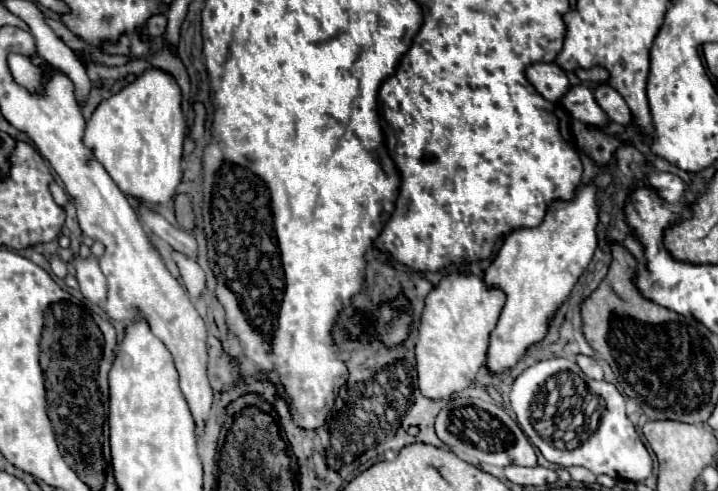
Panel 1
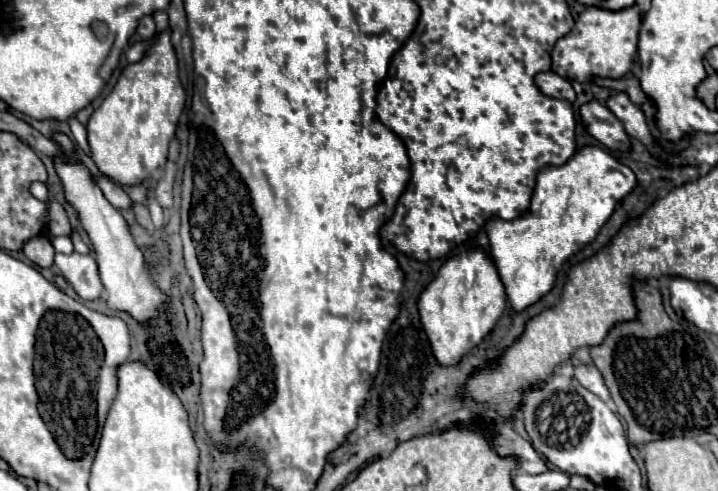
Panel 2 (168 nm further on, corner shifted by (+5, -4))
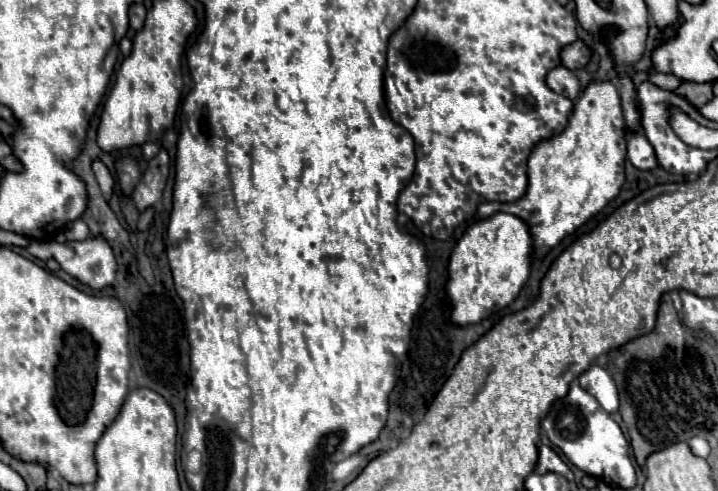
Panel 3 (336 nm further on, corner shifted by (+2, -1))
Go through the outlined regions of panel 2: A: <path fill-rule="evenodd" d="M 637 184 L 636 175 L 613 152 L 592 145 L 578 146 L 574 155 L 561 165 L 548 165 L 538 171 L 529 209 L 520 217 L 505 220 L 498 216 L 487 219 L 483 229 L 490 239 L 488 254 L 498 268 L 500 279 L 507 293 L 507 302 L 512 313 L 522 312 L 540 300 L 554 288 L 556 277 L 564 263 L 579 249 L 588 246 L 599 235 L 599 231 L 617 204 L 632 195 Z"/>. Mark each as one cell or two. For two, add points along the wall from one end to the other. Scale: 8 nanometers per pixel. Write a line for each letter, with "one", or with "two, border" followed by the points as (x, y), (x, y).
A: one

